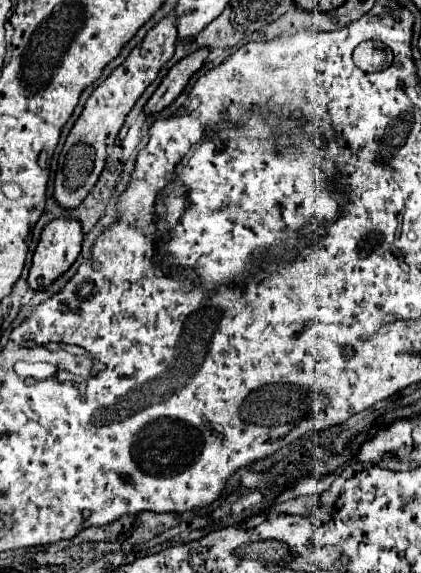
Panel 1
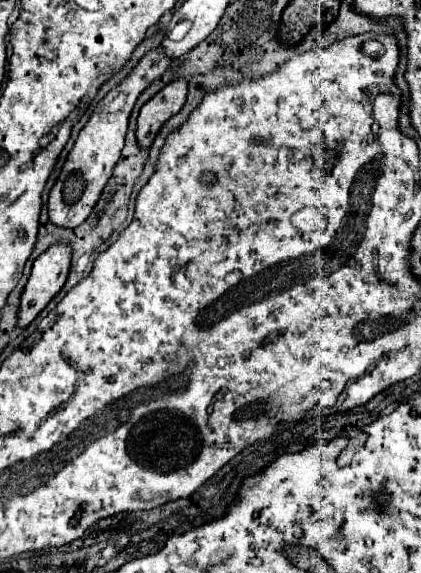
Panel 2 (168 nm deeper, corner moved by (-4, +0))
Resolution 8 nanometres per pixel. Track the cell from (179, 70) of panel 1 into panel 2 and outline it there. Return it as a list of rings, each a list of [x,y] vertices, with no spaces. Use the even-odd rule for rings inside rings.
[[[175,80],[171,84],[167,84],[163,90],[159,90],[139,112],[139,120],[137,120],[137,146],[141,150],[149,148],[157,136],[157,132],[161,130],[161,126],[175,116],[181,106],[185,104],[185,96],[187,96],[187,82],[185,80]]]

